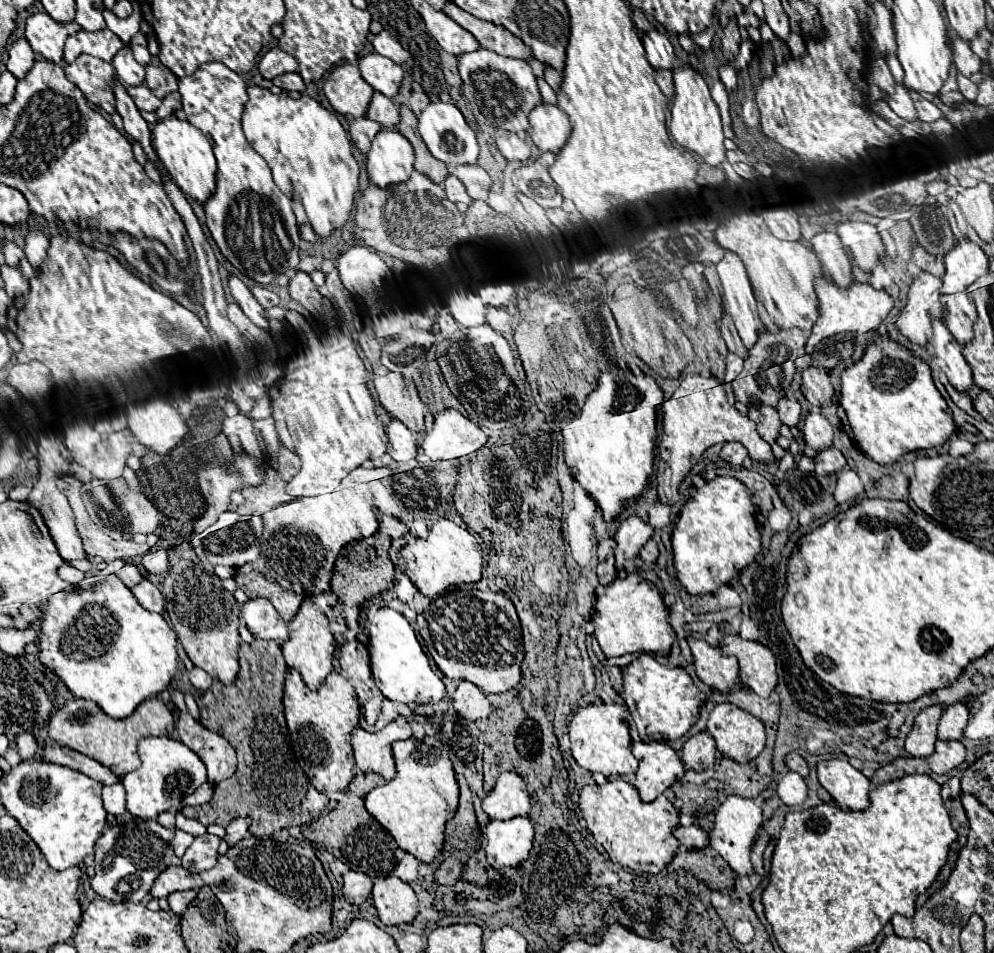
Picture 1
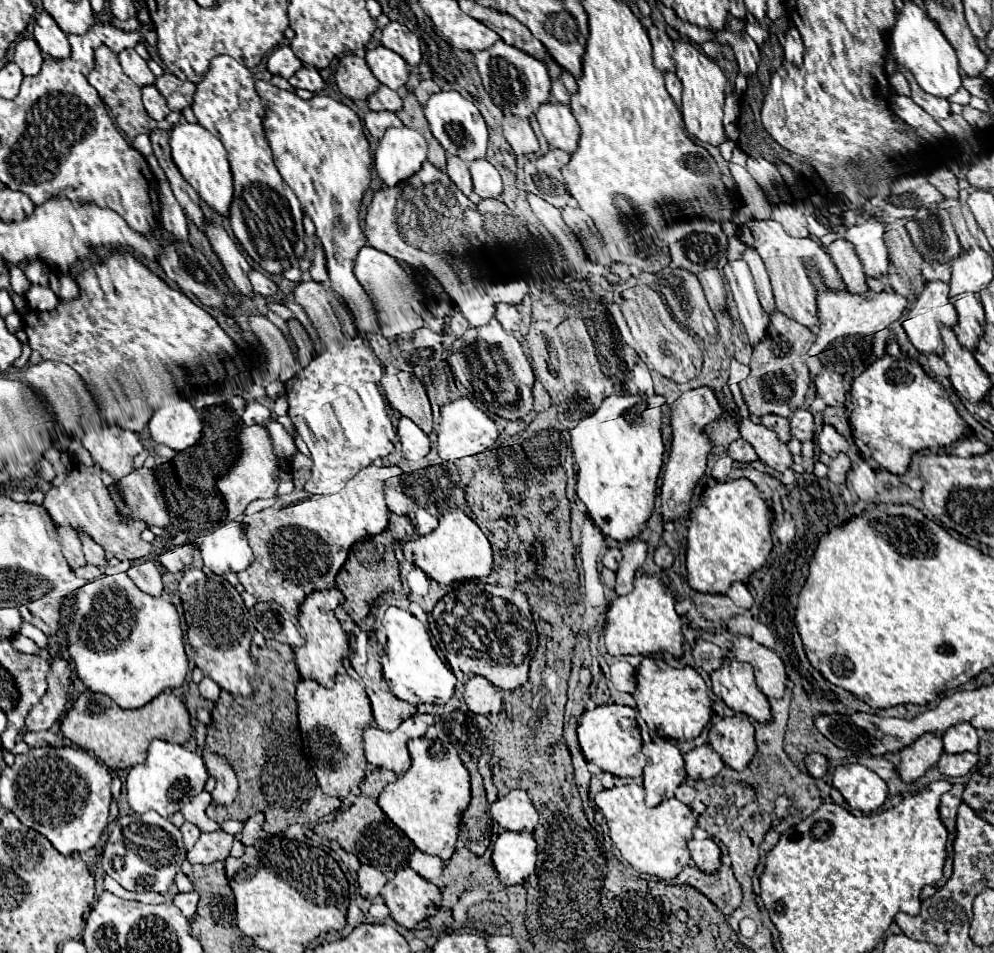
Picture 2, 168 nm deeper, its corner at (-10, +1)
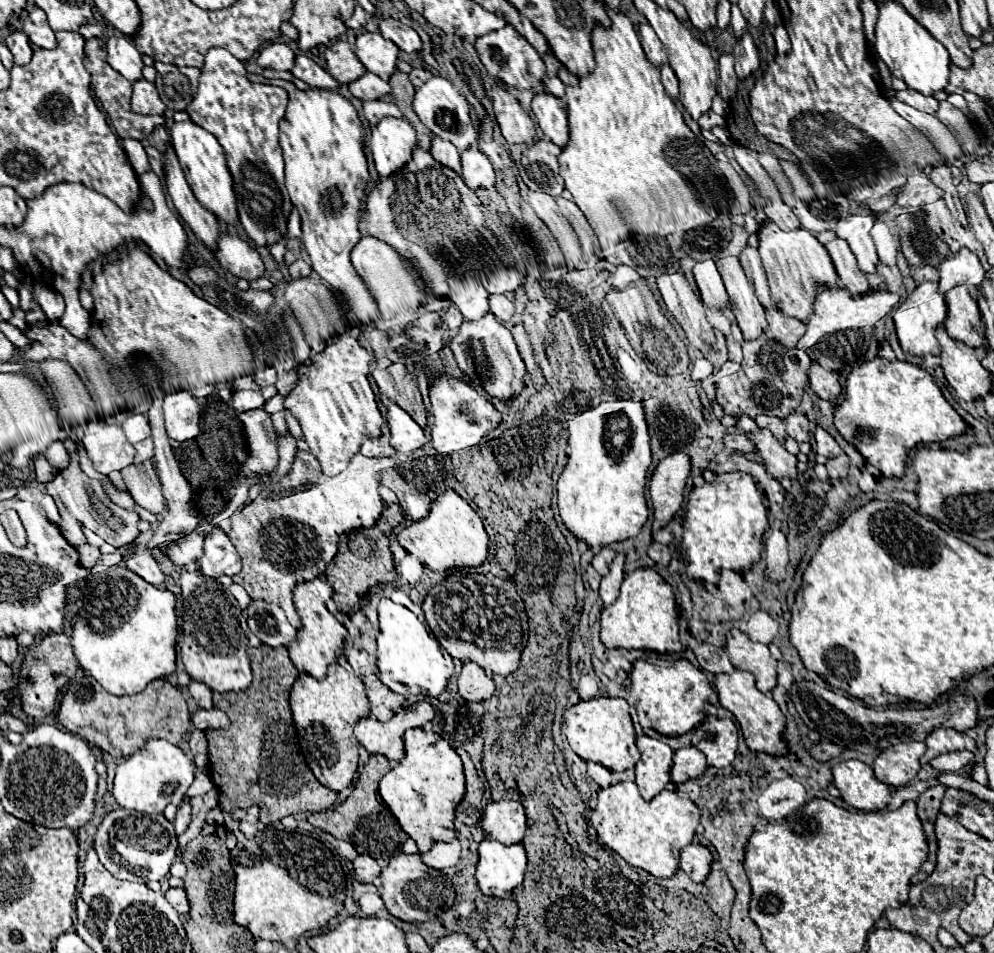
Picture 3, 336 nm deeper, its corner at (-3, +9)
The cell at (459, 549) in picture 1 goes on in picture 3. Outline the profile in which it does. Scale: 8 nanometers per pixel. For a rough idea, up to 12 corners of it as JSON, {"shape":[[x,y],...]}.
{"shape":[[454,490],[398,542],[434,572],[480,566],[488,534]]}

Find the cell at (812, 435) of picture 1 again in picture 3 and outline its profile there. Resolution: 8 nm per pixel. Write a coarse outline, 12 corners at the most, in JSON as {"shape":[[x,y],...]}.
{"shape":[[814,430],[816,452],[826,458],[842,454],[838,442],[824,430]]}

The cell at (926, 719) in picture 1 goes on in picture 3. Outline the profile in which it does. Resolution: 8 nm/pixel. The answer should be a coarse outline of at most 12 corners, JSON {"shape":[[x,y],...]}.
{"shape":[[922,742],[890,746],[872,770],[888,786],[908,784],[920,770]]}

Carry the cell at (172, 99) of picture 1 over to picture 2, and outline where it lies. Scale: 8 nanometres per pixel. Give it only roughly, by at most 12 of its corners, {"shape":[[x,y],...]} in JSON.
{"shape":[[95,50],[89,84],[119,128],[135,138],[171,130],[181,112],[153,120],[141,88],[123,74],[117,54]]}

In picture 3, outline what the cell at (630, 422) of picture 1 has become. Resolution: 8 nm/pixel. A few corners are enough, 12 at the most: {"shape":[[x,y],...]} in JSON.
{"shape":[[640,402],[568,422],[564,526],[592,550],[636,538],[652,462]]}

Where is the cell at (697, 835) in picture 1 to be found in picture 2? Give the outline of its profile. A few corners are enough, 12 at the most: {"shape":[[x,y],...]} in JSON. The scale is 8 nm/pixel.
{"shape":[[711,838],[687,842],[691,858],[703,872],[715,874],[721,850]]}

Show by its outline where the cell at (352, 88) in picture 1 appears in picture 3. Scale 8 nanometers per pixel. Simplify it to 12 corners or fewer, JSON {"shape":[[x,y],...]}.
{"shape":[[348,42],[324,52],[328,72],[348,84],[366,68]]}

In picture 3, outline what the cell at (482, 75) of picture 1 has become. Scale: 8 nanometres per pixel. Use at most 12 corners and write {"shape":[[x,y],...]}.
{"shape":[[506,24],[480,36],[476,50],[488,72],[514,88],[534,88],[544,62]]}

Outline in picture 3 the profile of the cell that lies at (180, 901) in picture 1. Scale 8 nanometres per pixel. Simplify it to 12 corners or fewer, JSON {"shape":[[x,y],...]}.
{"shape":[[168,888],[166,900],[182,916],[188,914],[188,898],[182,888]]}

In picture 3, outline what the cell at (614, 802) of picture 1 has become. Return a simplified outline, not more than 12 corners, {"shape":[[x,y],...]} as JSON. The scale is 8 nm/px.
{"shape":[[634,782],[598,792],[590,822],[630,866],[672,878],[700,808]]}

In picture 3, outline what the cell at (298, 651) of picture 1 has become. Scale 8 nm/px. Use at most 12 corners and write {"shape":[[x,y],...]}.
{"shape":[[320,578],[294,588],[302,630],[288,646],[318,680],[342,652],[346,628],[326,608]]}

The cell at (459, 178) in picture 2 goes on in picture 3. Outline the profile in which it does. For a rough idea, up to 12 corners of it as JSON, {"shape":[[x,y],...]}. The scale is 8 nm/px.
{"shape":[[432,138],[430,154],[444,166],[460,172],[456,146]]}

